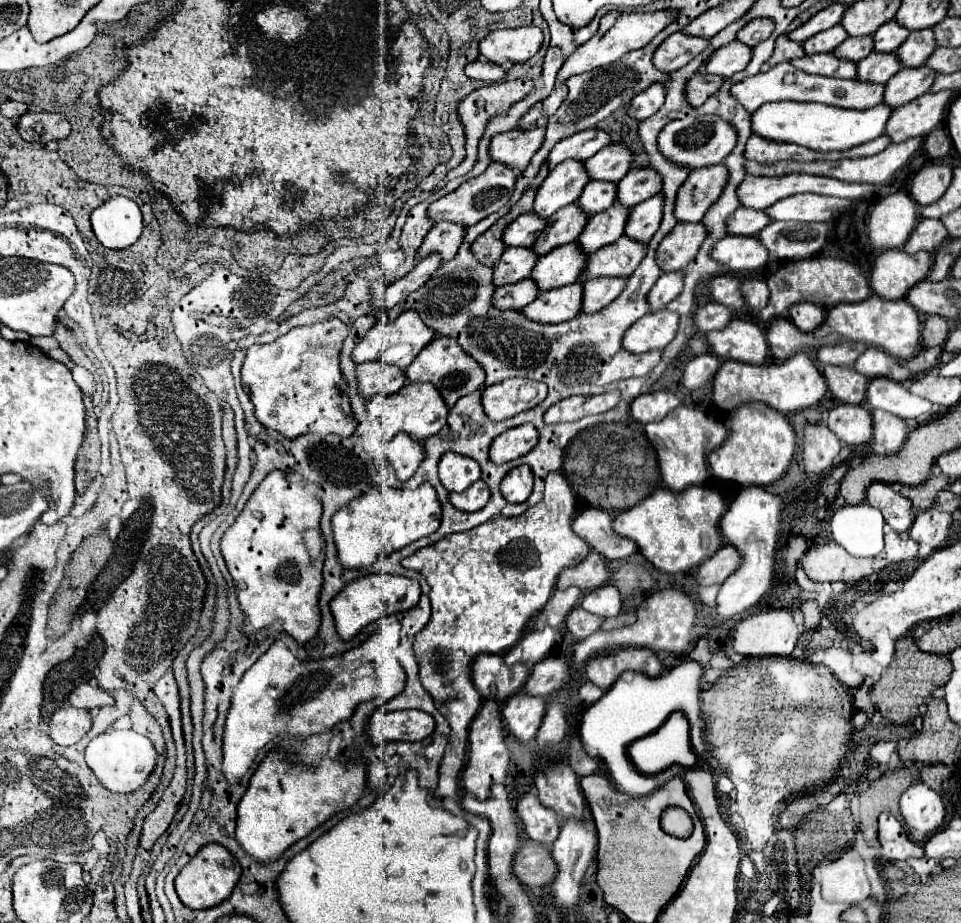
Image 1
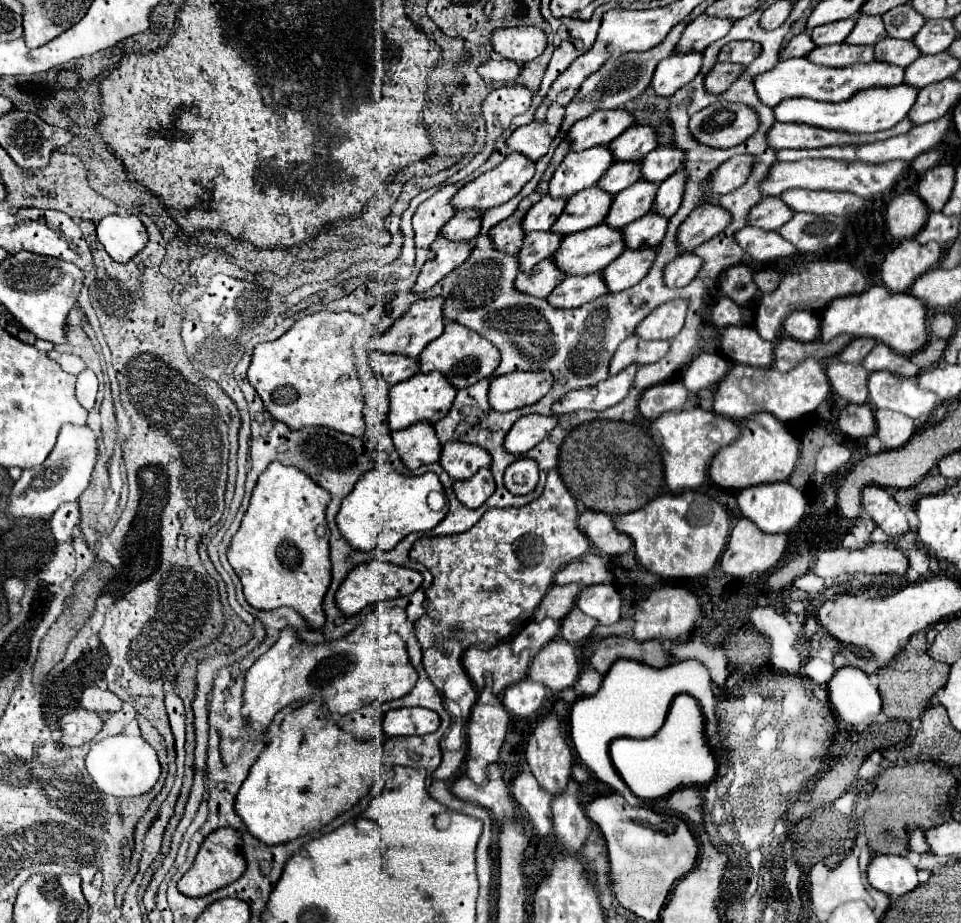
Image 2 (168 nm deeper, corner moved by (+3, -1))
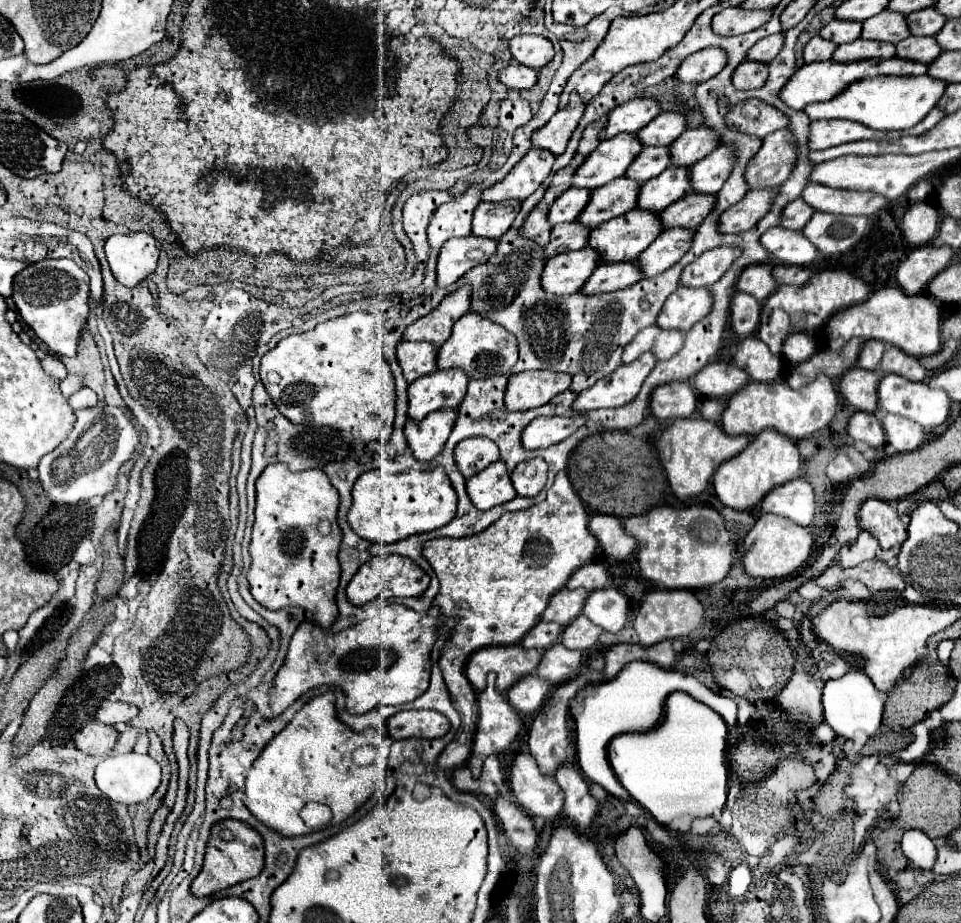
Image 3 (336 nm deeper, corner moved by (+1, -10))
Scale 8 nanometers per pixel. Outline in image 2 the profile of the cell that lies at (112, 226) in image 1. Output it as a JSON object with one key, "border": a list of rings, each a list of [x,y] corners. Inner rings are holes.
{"border":[[[134,214],[106,216],[104,220],[100,220],[96,232],[110,258],[118,264],[132,260],[148,242],[146,226]]]}

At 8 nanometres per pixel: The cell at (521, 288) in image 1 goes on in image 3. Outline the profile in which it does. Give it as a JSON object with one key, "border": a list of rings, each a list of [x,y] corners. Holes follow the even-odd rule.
{"border":[[[584,247],[578,251],[560,253],[546,261],[546,267],[542,271],[542,289],[556,295],[576,293],[596,269],[596,265],[598,255],[592,249]]]}

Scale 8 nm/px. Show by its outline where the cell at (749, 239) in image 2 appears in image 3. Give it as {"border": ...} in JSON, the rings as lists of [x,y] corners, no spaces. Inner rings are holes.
{"border":[[[772,227],[760,237],[760,243],[770,253],[770,261],[774,265],[806,267],[818,257],[816,247],[810,245],[810,241],[800,231]]]}

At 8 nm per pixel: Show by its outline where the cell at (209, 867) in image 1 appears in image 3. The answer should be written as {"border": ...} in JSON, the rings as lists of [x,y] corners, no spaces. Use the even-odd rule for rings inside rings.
{"border":[[[220,821],[212,827],[212,835],[210,835],[210,841],[208,841],[208,847],[206,847],[206,857],[204,857],[204,867],[202,871],[198,873],[198,877],[192,881],[192,887],[190,891],[196,895],[196,897],[208,897],[212,893],[218,893],[222,889],[228,889],[236,883],[242,883],[246,879],[252,879],[256,877],[264,867],[264,845],[262,845],[262,837],[252,829],[248,827],[246,823],[242,821]],[[222,831],[230,831],[234,835],[232,841],[224,841],[220,837]]]}

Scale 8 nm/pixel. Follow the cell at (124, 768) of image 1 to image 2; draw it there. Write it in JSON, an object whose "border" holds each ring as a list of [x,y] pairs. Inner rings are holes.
{"border":[[[128,734],[110,736],[92,744],[90,752],[86,754],[86,768],[92,780],[96,782],[96,786],[104,794],[112,794],[118,798],[146,794],[158,782],[158,776],[160,776],[156,750],[144,738],[128,736]]]}

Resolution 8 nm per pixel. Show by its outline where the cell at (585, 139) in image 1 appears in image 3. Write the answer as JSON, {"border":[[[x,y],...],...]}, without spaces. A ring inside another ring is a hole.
{"border":[[[636,97],[624,105],[618,105],[610,115],[604,129],[600,129],[600,141],[616,137],[620,133],[634,135],[644,125],[648,125],[656,115],[660,115],[660,107],[654,99]]]}

